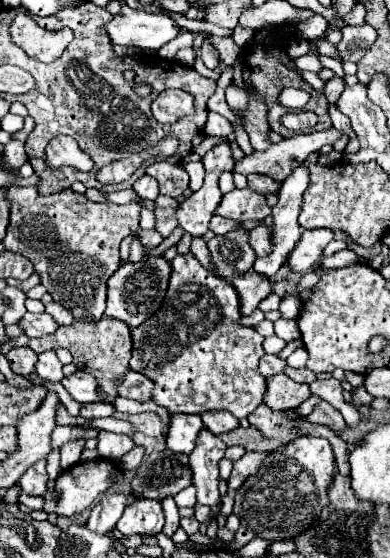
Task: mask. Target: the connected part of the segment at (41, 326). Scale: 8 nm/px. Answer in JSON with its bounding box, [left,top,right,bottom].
[18,313,58,339]

